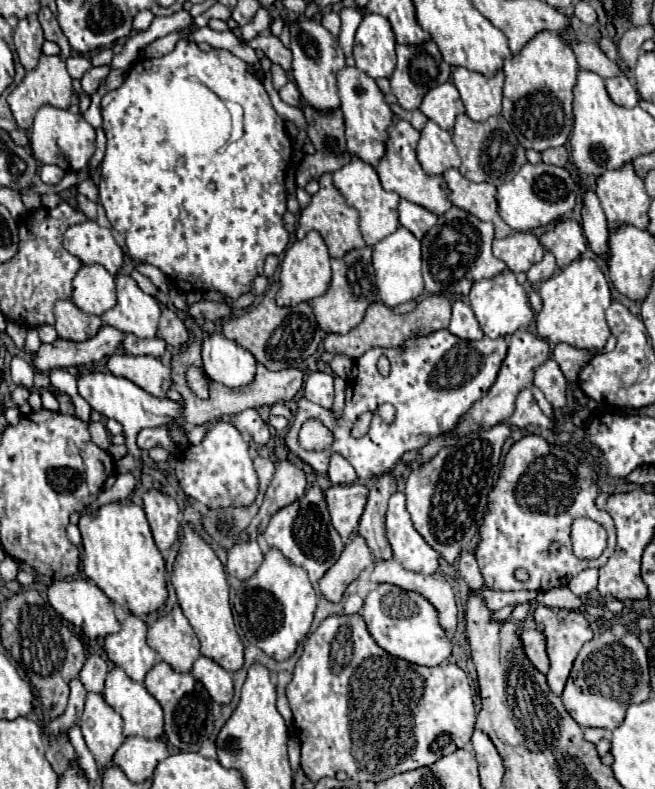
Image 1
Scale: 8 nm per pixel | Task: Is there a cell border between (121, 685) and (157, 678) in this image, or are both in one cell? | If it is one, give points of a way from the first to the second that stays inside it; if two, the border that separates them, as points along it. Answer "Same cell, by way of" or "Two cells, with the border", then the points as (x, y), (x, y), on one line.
Two cells, with the border (144, 683), (146, 690), (148, 690), (148, 692), (160, 703), (160, 706), (162, 707), (165, 720), (164, 738)

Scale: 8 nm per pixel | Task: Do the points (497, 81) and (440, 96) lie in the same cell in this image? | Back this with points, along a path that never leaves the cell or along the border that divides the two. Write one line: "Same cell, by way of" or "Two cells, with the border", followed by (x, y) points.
Two cells, with the border (451, 81), (454, 83), (454, 86), (456, 86), (458, 92), (460, 93), (460, 98), (462, 99), (462, 102), (465, 106), (465, 113)

